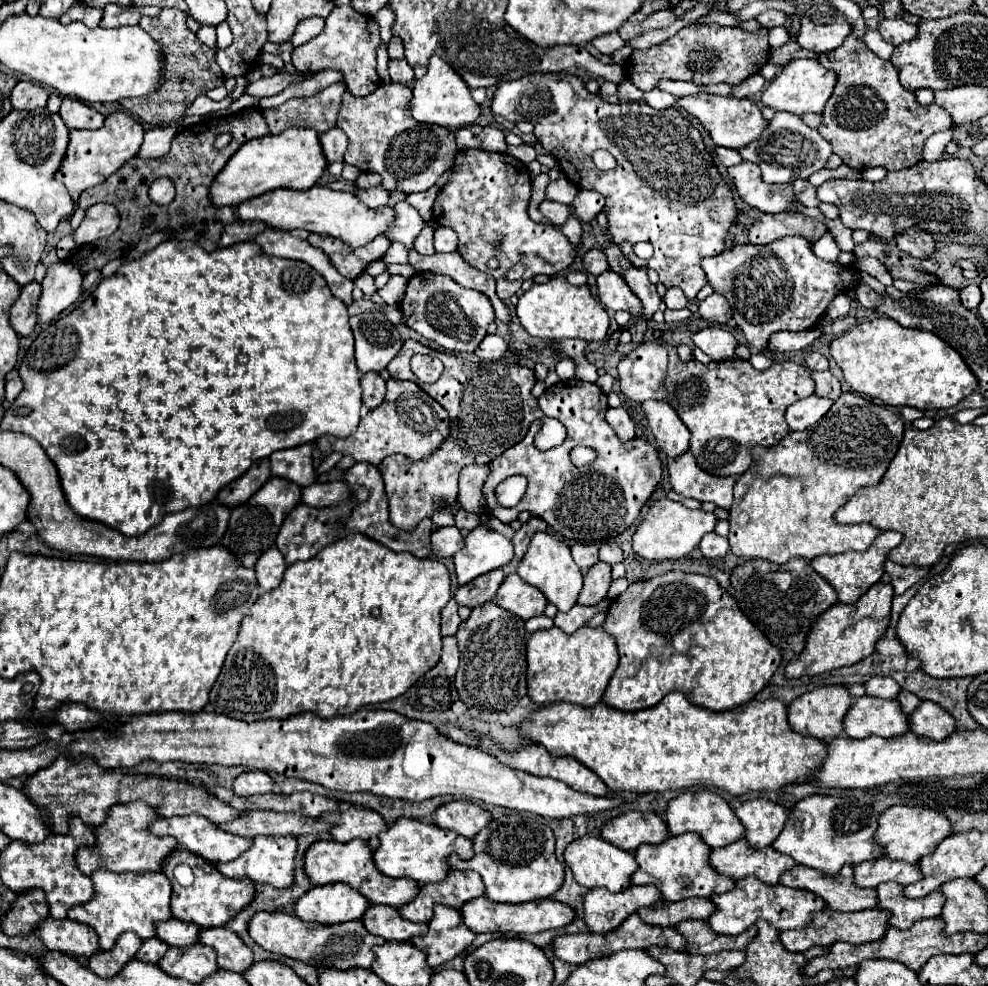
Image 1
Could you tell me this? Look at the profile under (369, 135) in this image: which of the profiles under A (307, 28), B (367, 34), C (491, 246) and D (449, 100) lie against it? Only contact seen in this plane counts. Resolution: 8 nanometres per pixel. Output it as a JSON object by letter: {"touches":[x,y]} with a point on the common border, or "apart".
{"A":"apart","B":{"touches":[363,95]},"C":{"touches":[454,160]},"D":{"touches":[421,121]}}

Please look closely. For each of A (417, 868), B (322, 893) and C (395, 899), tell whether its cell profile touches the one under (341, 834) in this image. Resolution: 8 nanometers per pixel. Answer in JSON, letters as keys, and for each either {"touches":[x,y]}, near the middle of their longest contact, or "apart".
{"A":{"touches":[377,838]},"B":"apart","C":{"touches":[355,839]}}

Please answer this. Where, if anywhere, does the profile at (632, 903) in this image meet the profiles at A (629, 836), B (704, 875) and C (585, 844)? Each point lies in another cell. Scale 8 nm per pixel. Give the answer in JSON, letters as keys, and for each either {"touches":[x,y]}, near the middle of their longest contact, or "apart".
{"A":"apart","B":{"touches":[652,885]},"C":{"touches":[609,889]}}

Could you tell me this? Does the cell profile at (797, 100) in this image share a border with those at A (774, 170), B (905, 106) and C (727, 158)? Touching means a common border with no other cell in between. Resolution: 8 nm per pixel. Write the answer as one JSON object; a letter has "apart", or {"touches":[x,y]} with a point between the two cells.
{"A":{"touches":[789,113]},"B":{"touches":[834,84]},"C":"apart"}

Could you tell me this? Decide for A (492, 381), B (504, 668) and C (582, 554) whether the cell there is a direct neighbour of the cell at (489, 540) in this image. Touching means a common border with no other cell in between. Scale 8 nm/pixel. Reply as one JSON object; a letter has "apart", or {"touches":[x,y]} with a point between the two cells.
{"A":"apart","B":"apart","C":"apart"}

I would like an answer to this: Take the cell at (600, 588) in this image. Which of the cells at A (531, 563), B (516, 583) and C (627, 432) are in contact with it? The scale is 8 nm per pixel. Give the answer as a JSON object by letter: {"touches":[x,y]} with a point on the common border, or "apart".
{"A":{"touches":[581,588]},"B":"apart","C":"apart"}

